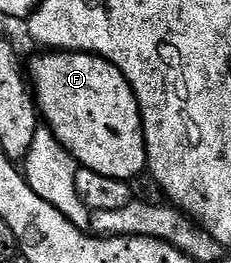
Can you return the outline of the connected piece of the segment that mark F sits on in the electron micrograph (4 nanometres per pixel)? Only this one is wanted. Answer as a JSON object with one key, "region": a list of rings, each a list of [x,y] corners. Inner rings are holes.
{"region":[[[44,52],[41,58],[36,58],[32,62],[32,70],[30,66],[30,82],[34,87],[34,101],[38,107],[39,113],[46,121],[52,125],[51,133],[57,142],[76,159],[77,163],[85,170],[93,170],[102,176],[110,176],[111,178],[123,178],[131,180],[139,178],[145,173],[148,165],[148,146],[144,142],[144,121],[140,115],[140,105],[136,99],[136,93],[132,91],[132,86],[126,80],[126,76],[122,76],[122,72],[114,64],[110,64],[104,58],[99,58],[96,54],[82,54],[79,52]]]}

